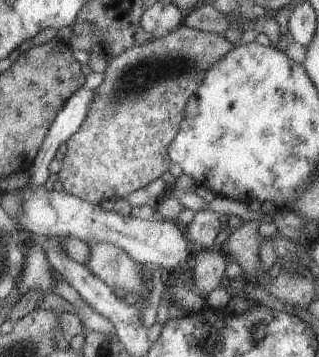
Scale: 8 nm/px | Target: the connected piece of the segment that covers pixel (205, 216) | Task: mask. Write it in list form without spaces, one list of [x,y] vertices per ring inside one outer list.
[[[199,210],[193,216],[192,222],[187,225],[184,236],[198,250],[204,246],[211,246],[220,228],[219,215],[207,210]]]

